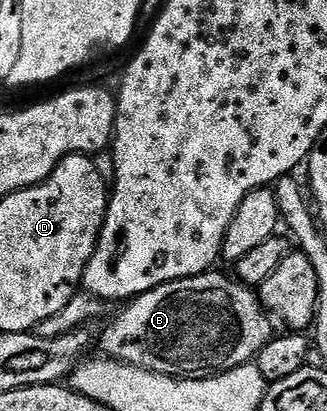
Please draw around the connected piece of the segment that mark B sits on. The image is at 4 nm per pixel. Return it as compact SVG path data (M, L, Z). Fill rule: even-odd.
M218 269L205 271L203 275L193 275L187 279L177 279L176 281L168 281L164 285L160 285L156 289L152 289L143 295L137 295L134 299L129 300L125 304L126 307L106 328L102 331L102 347L107 356L117 359L119 363L127 363L129 367L139 367L145 371L155 371L161 375L171 375L174 379L208 379L211 375L223 375L232 369L236 369L245 363L253 363L258 358L260 349L264 349L264 345L276 334L275 324L272 322L266 310L262 308L262 300L259 292L255 288L239 283L237 278L221 275Z

